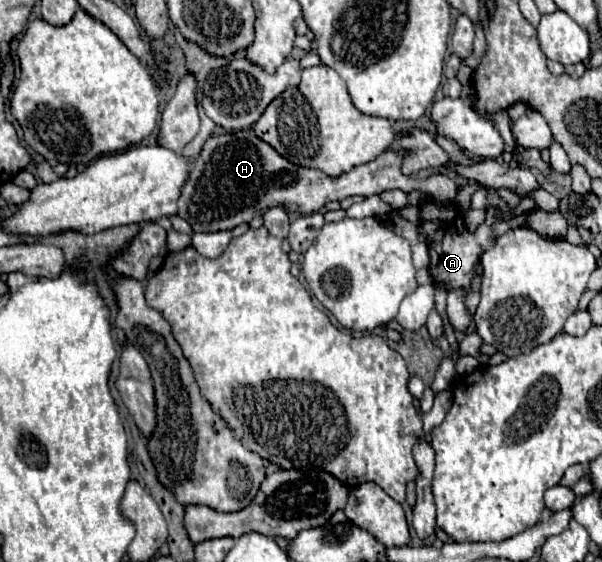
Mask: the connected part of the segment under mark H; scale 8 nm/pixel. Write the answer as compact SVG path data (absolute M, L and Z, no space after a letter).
M232 130L212 136L204 144L178 198L178 216L184 218L194 228L194 232L220 232L250 222L254 216L262 216L274 206L282 206L288 212L314 214L332 200L340 202L348 196L368 198L394 188L404 192L425 192L436 203L454 202L458 190L451 178L439 172L416 183L414 178L408 178L400 172L402 158L404 152L382 152L376 160L332 178L318 168L302 168L288 162L250 130Z

